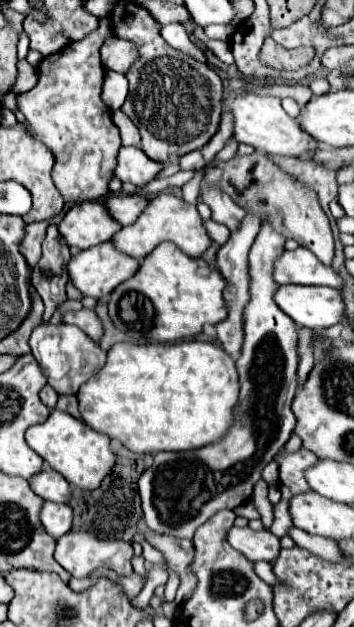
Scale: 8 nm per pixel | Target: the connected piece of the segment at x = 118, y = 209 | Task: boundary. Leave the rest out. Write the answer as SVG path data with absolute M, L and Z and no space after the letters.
M114 194L110 198L106 198L106 208L112 214L112 218L116 222L120 222L122 226L130 226L138 220L138 216L144 212L144 208L148 206L148 198L144 194Z

